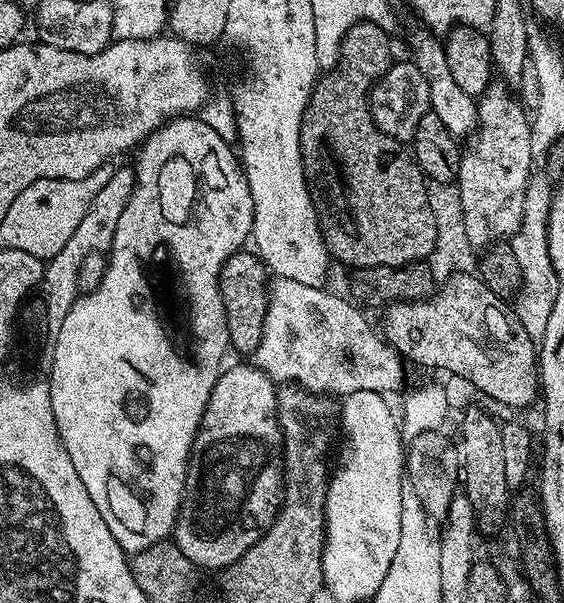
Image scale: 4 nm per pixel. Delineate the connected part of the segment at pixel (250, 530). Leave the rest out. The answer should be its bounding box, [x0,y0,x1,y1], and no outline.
[173,364,284,572]

